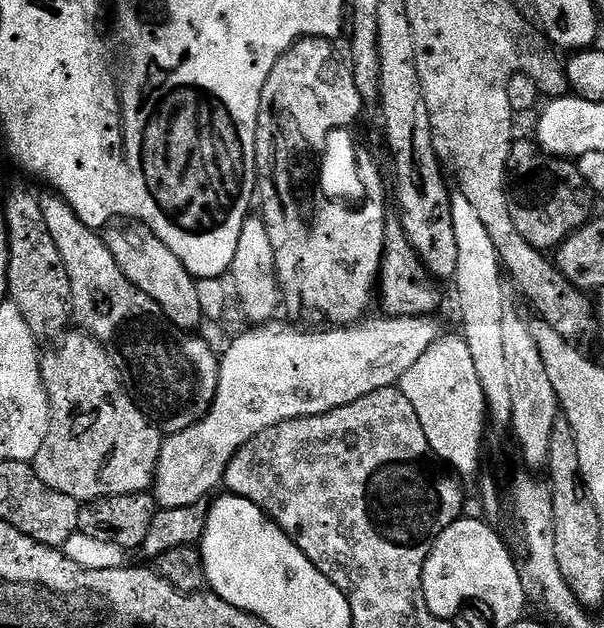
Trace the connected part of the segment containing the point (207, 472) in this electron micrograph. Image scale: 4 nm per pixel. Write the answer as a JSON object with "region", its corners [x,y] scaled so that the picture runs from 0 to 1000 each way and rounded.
{"region":[[[637,503],[631,510],[606,508],[603,513],[593,513],[568,522],[540,521],[536,525],[505,525],[512,529],[497,529],[492,522],[483,522],[478,516],[459,516],[460,513],[447,513],[430,519],[414,521],[414,529],[406,529],[401,535],[392,535],[379,548],[373,567],[364,568],[363,578],[363,608],[359,610],[359,631],[353,637],[353,643],[346,650],[346,658],[338,662],[328,675],[316,677],[310,685],[301,688],[288,688],[272,696],[267,721],[263,723],[263,736],[260,737],[260,763],[257,766],[257,788],[260,801],[267,809],[295,809],[296,806],[316,806],[318,803],[334,801],[341,795],[344,783],[358,785],[363,772],[371,766],[373,750],[379,737],[389,729],[394,718],[402,710],[409,710],[409,704],[416,704],[429,691],[435,691],[442,685],[449,685],[455,678],[462,678],[470,669],[493,669],[503,662],[533,662],[556,650],[575,646],[581,640],[594,640],[594,634],[611,631],[618,624],[626,624],[636,618],[649,618],[662,613],[667,596],[674,596],[674,589],[680,589],[680,583],[687,583],[687,576],[694,576],[694,570],[700,570],[700,564],[707,564],[709,557],[727,540],[724,530],[722,508],[707,503]]]}

